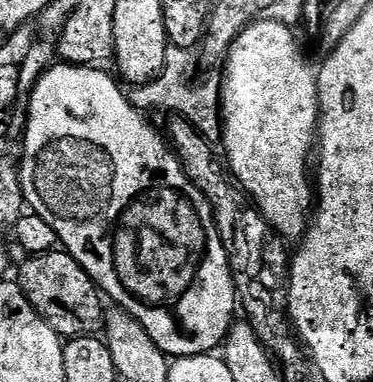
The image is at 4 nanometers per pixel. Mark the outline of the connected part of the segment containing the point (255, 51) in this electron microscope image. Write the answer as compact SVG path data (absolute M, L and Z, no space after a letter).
M263 17L253 23L250 23L242 31L242 34L236 37L229 55L225 56L226 72L220 76L221 98L220 98L220 140L222 139L221 150L224 152L224 162L231 175L238 180L238 183L247 195L250 196L250 202L257 207L258 212L266 219L266 226L271 231L277 233L283 240L293 241L301 240L308 227L308 216L312 211L312 175L306 172L306 162L311 162L312 152L316 147L316 132L318 130L318 117L320 108L318 106L318 80L315 72L310 71L308 64L302 60L302 51L298 48L298 43L294 40L294 31L274 19Z

